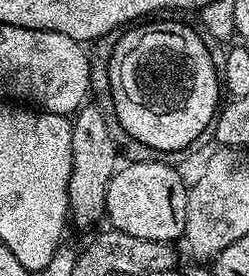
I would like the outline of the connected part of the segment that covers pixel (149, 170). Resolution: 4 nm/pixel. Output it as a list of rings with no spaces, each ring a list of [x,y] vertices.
[[[164,162],[121,165],[106,192],[104,208],[107,221],[112,221],[109,222],[111,229],[130,232],[130,236],[142,236],[142,240],[175,243],[184,233],[188,189],[179,172]]]

